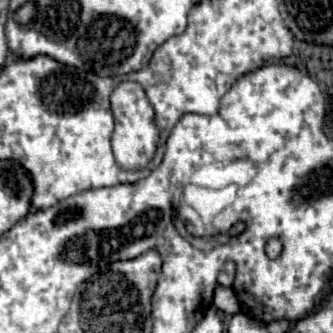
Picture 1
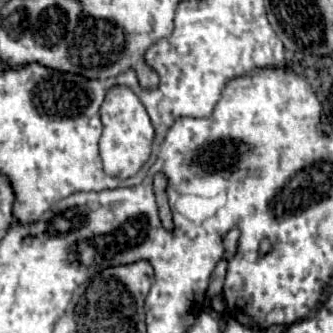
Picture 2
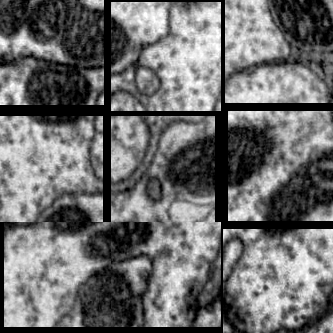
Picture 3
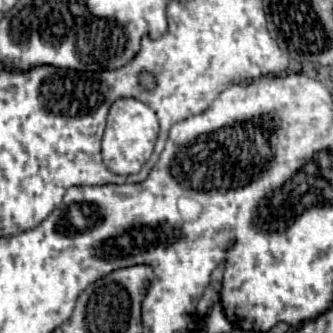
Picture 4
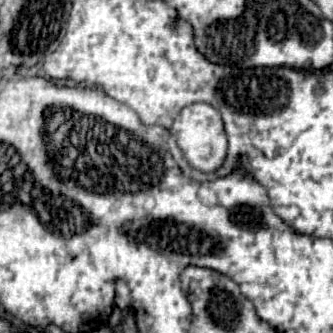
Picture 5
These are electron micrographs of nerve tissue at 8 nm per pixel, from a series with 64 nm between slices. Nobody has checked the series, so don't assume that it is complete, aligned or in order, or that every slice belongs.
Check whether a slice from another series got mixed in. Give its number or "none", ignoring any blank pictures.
none

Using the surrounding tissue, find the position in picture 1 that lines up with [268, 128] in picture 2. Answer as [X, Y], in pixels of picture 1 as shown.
[278, 125]

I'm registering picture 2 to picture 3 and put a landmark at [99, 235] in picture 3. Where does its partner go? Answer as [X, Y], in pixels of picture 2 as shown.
[95, 241]

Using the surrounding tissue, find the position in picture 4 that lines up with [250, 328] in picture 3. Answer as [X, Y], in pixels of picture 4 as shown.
[249, 321]

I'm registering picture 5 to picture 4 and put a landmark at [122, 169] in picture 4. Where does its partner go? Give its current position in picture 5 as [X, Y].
[210, 169]

